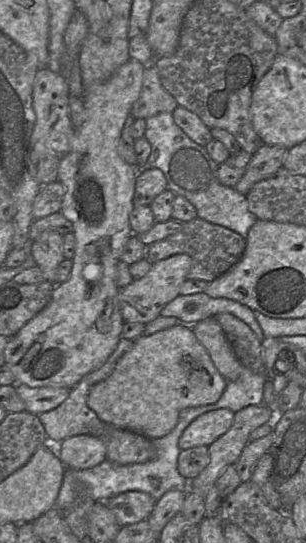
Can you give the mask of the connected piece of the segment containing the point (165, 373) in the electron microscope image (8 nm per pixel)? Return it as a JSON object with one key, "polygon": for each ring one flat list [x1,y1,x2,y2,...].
{"polygon":[[173,326,136,339,133,348,121,357,112,374,90,388,87,405,103,423,155,439,169,434,175,428,181,410,217,402,226,384,227,380,217,370,193,330]]}

